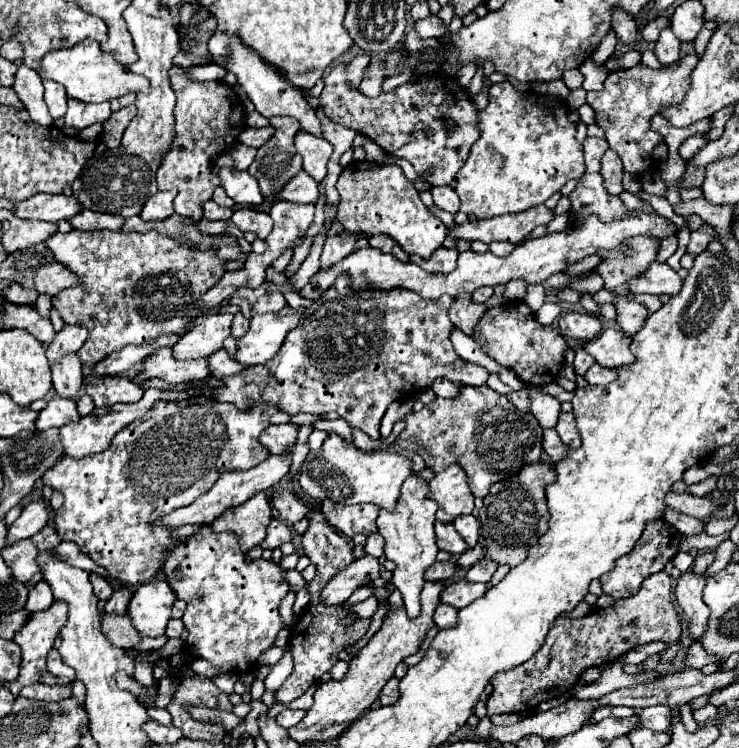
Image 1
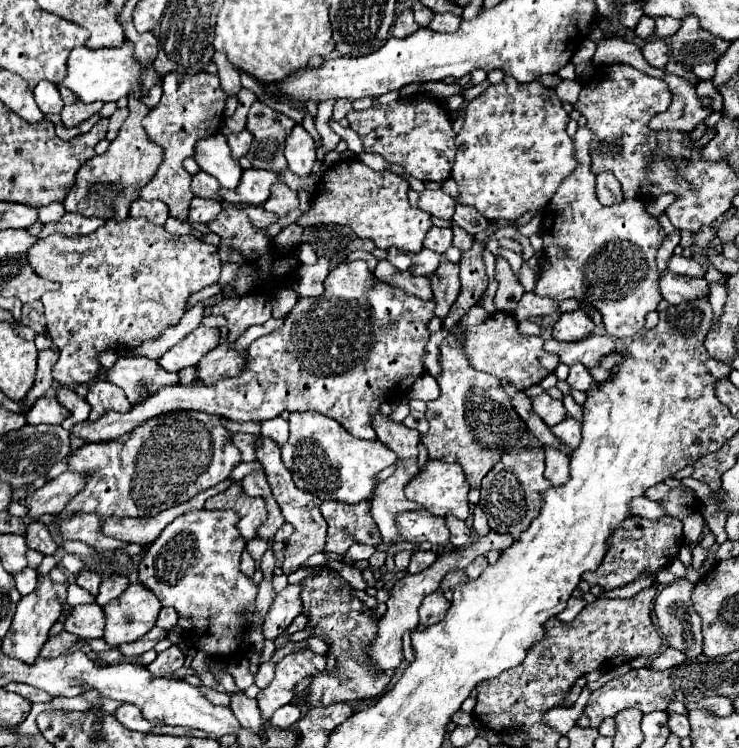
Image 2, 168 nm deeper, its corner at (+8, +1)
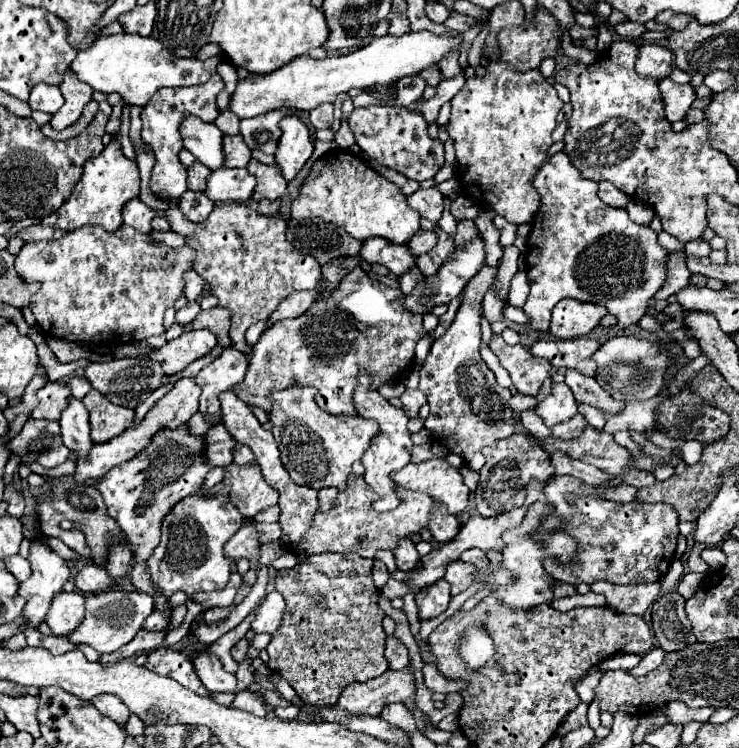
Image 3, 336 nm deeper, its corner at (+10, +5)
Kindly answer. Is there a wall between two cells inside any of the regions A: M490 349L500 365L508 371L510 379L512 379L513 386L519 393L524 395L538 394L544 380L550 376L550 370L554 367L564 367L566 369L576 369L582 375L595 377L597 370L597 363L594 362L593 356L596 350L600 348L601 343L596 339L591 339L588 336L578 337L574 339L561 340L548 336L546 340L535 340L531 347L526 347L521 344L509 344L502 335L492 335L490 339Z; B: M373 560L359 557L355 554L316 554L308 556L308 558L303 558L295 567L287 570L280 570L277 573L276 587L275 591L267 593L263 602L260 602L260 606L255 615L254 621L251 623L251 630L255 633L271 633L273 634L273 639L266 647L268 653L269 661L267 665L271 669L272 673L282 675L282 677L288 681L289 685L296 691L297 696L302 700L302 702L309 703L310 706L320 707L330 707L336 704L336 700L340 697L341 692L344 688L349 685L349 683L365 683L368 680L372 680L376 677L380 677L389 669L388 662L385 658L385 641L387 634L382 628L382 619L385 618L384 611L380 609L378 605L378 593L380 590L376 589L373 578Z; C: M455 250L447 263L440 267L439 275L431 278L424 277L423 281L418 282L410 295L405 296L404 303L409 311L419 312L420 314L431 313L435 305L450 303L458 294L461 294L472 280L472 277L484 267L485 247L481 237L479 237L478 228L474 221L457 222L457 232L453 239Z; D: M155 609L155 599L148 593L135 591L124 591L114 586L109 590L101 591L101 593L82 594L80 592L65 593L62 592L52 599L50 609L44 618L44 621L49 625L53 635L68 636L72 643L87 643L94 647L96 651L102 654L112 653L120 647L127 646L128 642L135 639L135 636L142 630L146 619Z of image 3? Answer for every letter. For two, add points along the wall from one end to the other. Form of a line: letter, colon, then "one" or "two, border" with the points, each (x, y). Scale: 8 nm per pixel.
A: two, border (530, 347), (530, 351), (533, 354), (546, 358), (553, 365)
B: two, border (276, 590), (283, 596), (285, 608), (279, 627), (273, 634)
C: two, border (478, 236), (463, 247), (455, 248)
D: two, border (85, 594), (83, 620), (76, 630), (67, 635)

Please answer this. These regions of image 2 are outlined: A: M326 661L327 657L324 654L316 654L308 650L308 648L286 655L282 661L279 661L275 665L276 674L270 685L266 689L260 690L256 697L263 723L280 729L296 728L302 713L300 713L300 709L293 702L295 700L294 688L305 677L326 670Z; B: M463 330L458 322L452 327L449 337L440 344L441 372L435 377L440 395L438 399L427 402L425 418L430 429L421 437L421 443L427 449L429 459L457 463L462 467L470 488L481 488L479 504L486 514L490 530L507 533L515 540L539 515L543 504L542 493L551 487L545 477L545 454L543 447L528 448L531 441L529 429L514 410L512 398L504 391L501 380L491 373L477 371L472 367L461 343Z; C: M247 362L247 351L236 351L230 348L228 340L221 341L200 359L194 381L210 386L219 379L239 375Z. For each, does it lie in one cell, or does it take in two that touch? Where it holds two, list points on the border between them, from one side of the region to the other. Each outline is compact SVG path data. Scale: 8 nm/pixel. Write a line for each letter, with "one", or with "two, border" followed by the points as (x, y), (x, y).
A: two, border (292, 702), (290, 701), (280, 706), (269, 718), (269, 723)
B: two, border (527, 448), (505, 452), (481, 479), (481, 487)
C: one

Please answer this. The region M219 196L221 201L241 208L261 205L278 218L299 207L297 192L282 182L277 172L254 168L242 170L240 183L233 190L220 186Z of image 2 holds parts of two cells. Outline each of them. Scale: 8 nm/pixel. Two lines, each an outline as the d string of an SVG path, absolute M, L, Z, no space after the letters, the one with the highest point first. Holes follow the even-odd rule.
M254 168L242 170L238 187L233 190L226 190L226 188L220 186L220 200L241 206L241 208L249 205L263 206L266 199L269 199L273 183L278 180L280 180L280 176L275 171Z
M282 180L273 183L270 190L269 199L264 202L264 209L271 211L279 217L285 216L289 211L299 207L299 197L296 191L292 189Z

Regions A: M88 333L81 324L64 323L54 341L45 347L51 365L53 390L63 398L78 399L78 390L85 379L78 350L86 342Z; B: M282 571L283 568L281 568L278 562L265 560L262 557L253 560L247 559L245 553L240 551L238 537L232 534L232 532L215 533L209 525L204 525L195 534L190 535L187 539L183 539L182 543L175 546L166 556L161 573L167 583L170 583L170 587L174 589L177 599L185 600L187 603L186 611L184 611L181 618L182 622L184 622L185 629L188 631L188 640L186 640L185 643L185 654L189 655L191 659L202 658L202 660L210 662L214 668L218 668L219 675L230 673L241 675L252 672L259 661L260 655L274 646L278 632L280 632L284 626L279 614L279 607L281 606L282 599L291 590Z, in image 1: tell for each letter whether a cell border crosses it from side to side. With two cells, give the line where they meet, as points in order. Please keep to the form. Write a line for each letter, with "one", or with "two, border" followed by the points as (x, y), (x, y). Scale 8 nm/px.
A: two, border (77, 351), (68, 351), (50, 364)
B: one

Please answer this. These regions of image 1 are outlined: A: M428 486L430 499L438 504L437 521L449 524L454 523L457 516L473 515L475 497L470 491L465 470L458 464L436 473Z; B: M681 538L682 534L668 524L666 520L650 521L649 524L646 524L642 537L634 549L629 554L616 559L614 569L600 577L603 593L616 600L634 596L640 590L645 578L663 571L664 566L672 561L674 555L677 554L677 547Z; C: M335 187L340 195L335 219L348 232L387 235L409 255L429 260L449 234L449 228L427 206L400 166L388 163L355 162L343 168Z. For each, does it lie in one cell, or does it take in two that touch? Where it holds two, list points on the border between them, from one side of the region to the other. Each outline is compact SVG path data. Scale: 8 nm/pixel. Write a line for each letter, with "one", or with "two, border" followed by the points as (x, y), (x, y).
A: one
B: one
C: one

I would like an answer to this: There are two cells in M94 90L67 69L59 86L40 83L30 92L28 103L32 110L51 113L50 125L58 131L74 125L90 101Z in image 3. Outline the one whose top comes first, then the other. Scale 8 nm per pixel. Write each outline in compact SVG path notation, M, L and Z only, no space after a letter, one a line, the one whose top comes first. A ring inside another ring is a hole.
M69 68L66 70L59 88L65 103L56 113L52 114L52 119L49 121L50 125L58 131L74 125L80 119L85 105L92 101L94 93L92 87L78 79L76 73Z
M40 83L34 86L27 101L32 110L56 113L65 103L59 86Z

